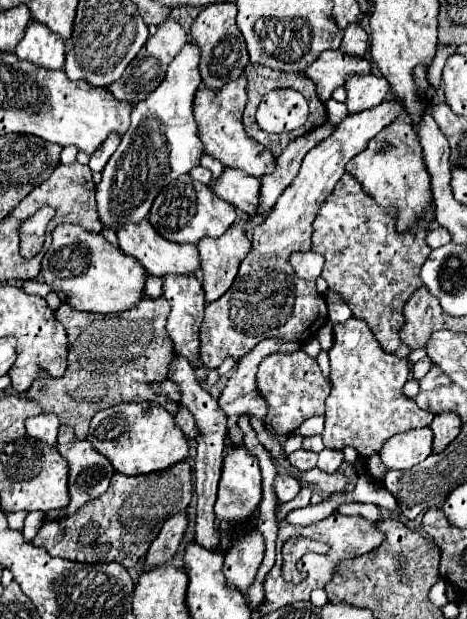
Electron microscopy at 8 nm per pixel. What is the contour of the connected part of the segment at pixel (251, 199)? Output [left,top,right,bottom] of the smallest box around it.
[209,167,259,215]

